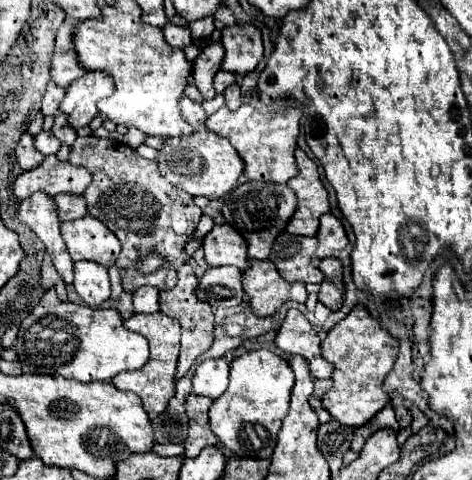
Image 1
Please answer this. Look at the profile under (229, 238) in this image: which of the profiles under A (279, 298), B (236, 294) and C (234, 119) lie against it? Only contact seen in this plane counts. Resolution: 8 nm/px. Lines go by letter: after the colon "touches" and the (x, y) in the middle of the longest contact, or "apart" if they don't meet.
A: touches (247, 267)
B: touches (227, 265)
C: apart

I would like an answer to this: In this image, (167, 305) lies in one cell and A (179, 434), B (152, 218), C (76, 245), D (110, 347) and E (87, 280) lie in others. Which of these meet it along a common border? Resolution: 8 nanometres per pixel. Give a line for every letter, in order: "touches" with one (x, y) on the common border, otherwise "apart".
A: apart
B: touches (176, 276)
C: apart
D: apart
E: apart

